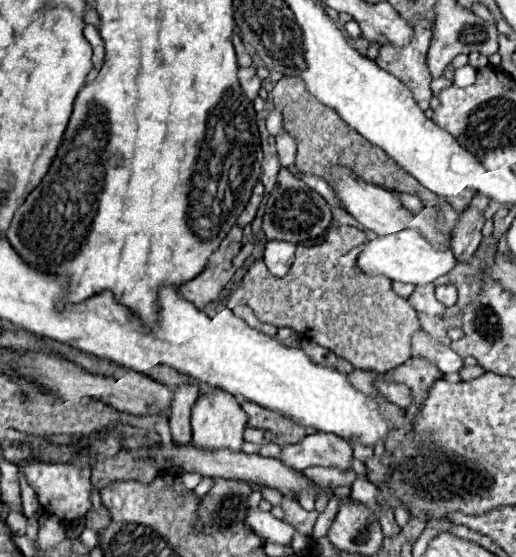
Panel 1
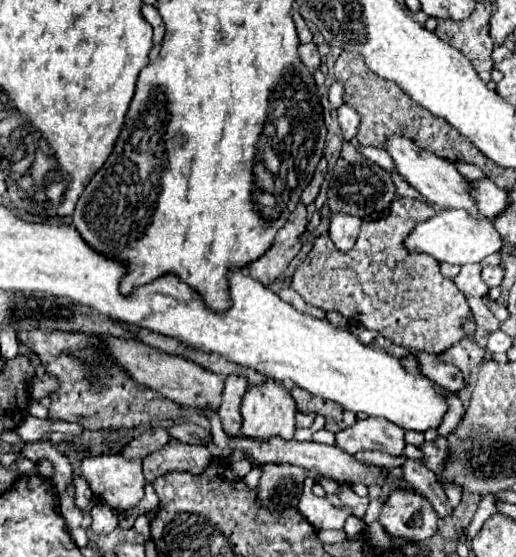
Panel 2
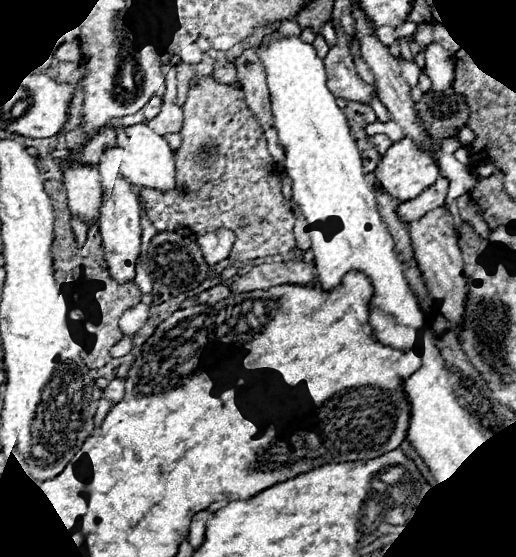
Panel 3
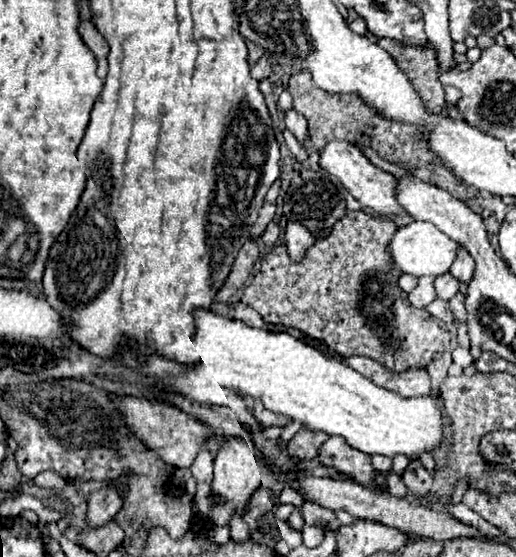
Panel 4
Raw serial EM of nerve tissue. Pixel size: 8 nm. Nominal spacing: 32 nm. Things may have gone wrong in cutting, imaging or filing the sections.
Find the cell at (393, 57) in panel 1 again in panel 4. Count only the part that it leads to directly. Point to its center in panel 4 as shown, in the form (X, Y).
(423, 68)

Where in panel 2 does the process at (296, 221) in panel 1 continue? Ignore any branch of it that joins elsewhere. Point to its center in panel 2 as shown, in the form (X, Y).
(358, 188)

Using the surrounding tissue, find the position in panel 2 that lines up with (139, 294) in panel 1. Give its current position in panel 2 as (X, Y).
(205, 272)

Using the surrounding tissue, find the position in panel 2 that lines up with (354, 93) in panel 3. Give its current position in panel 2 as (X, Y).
(359, 433)

